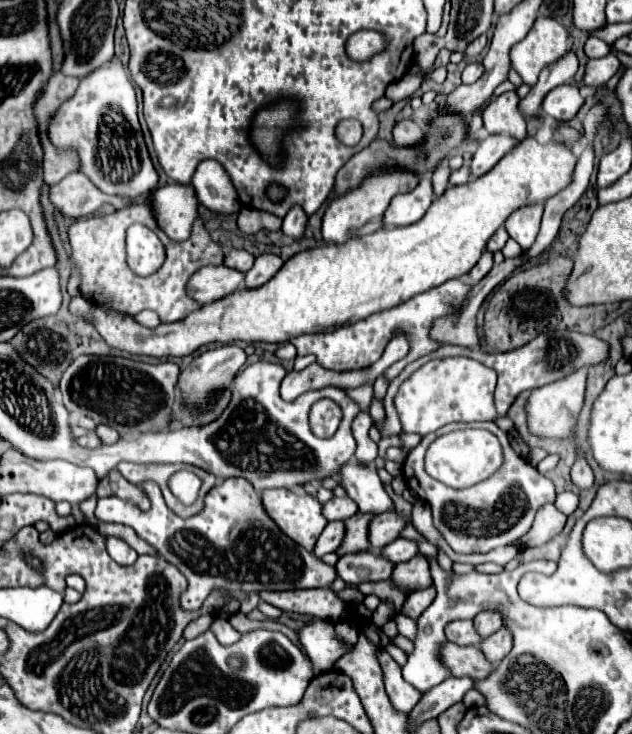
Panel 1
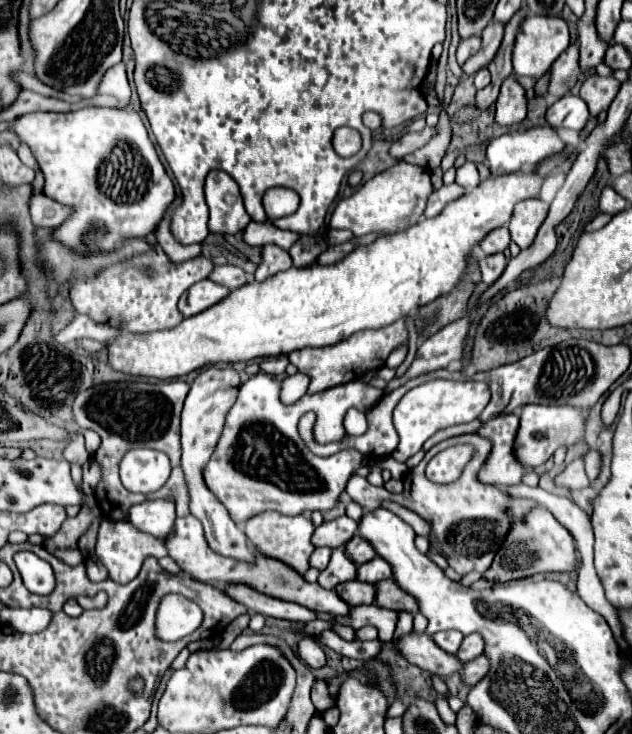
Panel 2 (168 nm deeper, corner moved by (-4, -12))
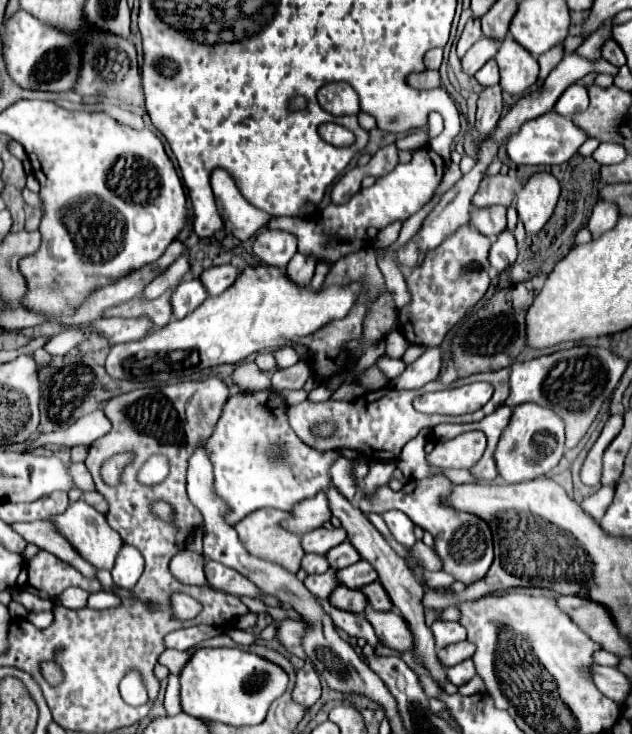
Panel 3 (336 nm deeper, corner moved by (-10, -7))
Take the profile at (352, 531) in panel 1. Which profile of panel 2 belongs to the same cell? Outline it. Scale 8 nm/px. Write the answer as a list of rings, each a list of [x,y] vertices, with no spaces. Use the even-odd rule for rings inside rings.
[[[340,546],[340,548],[332,550],[332,560],[330,560],[328,568],[320,572],[318,584],[322,588],[334,588],[336,584],[346,582],[346,580],[354,580],[356,576],[358,576],[358,564],[354,564],[346,556],[346,546]]]

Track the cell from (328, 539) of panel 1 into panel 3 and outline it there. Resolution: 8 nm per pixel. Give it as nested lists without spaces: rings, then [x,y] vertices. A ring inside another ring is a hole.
[[[304,555],[302,559],[302,565],[300,565],[308,575],[314,575],[314,573],[324,573],[328,571],[328,561],[324,555]]]

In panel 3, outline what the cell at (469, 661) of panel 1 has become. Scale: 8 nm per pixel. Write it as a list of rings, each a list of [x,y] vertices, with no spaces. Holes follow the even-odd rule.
[[[366,609],[364,617],[368,619],[368,623],[372,623],[382,645],[396,651],[414,651],[412,633],[396,609],[390,609],[390,611]]]

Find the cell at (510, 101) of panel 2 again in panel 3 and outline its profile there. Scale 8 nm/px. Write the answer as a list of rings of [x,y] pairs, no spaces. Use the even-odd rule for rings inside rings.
[[[506,35],[498,53],[496,63],[500,67],[500,87],[512,95],[522,95],[538,79],[538,61],[534,55],[528,55],[520,43]]]

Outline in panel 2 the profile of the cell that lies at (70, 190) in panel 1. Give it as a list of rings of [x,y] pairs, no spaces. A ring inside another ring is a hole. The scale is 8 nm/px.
[[[34,194],[30,200],[30,216],[38,228],[58,228],[70,214],[70,206],[64,206],[46,194]]]

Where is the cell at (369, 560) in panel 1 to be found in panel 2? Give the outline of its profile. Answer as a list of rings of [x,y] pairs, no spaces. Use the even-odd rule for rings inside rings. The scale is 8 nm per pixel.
[[[348,580],[338,584],[338,588],[334,588],[338,592],[338,596],[348,602],[350,606],[358,606],[358,604],[372,604],[374,602],[374,588],[376,584],[370,582],[362,582],[362,580]]]

